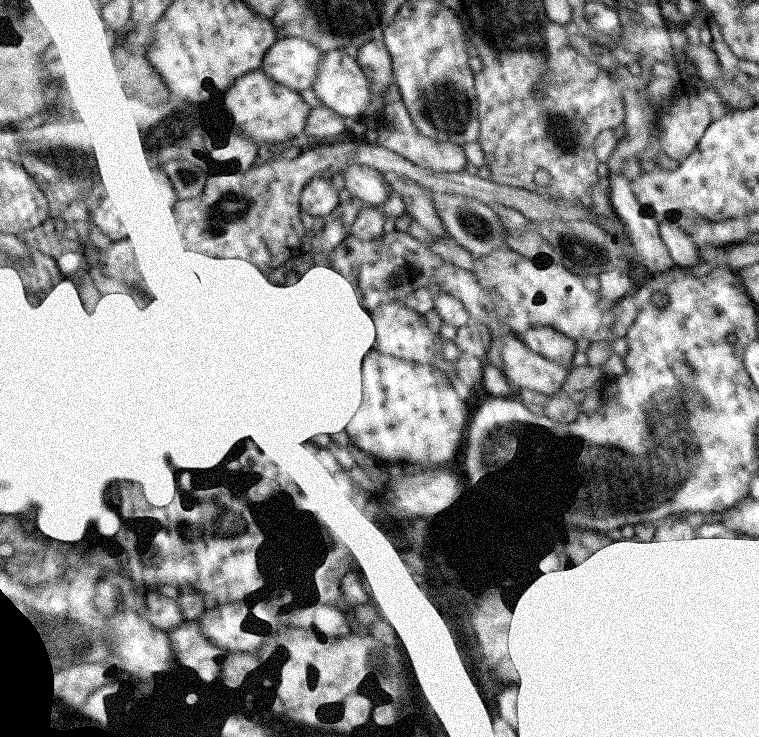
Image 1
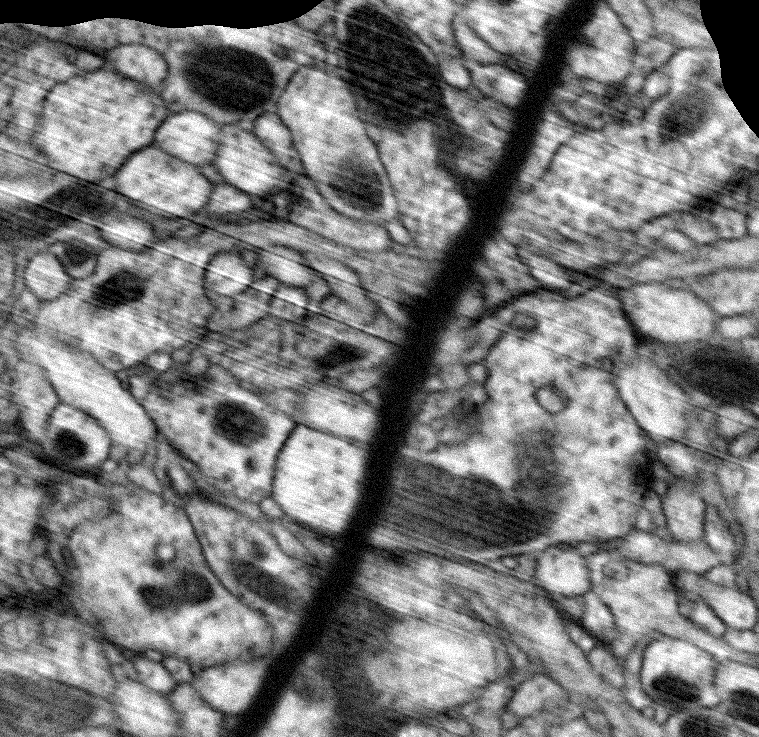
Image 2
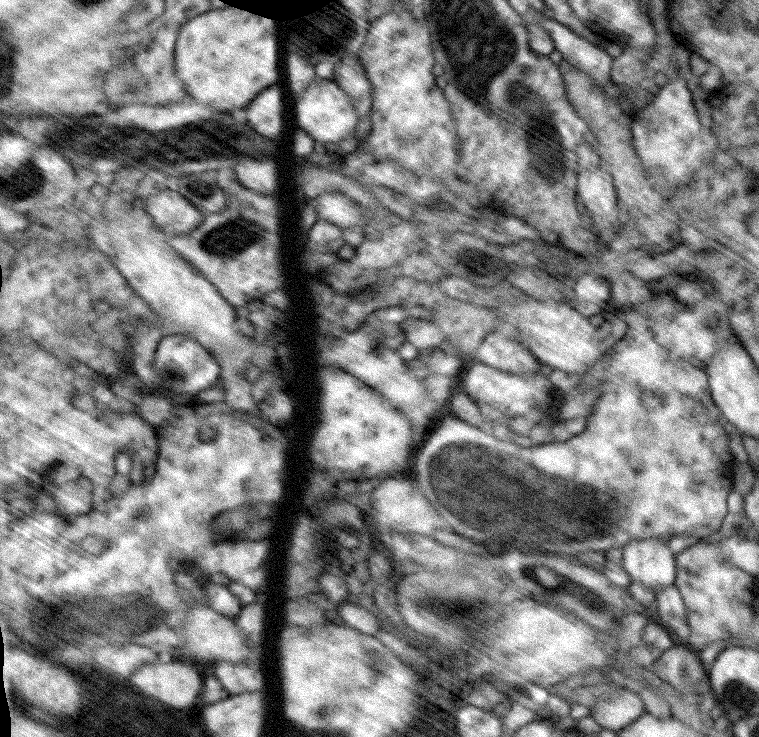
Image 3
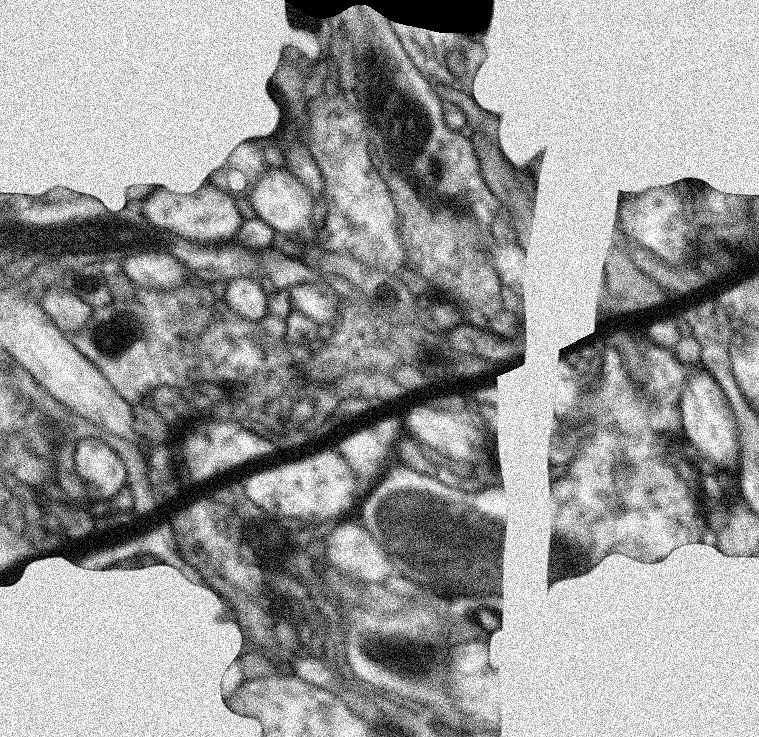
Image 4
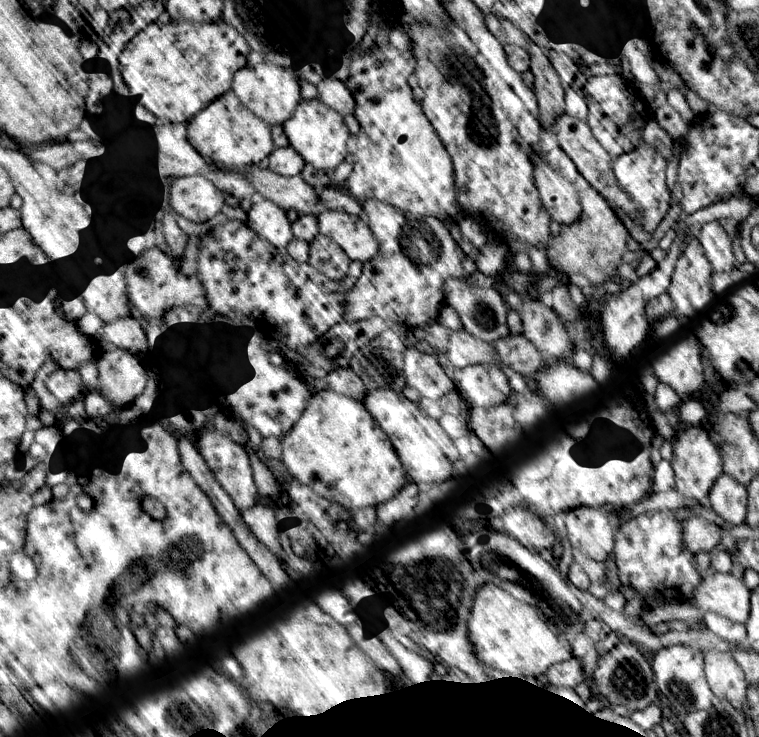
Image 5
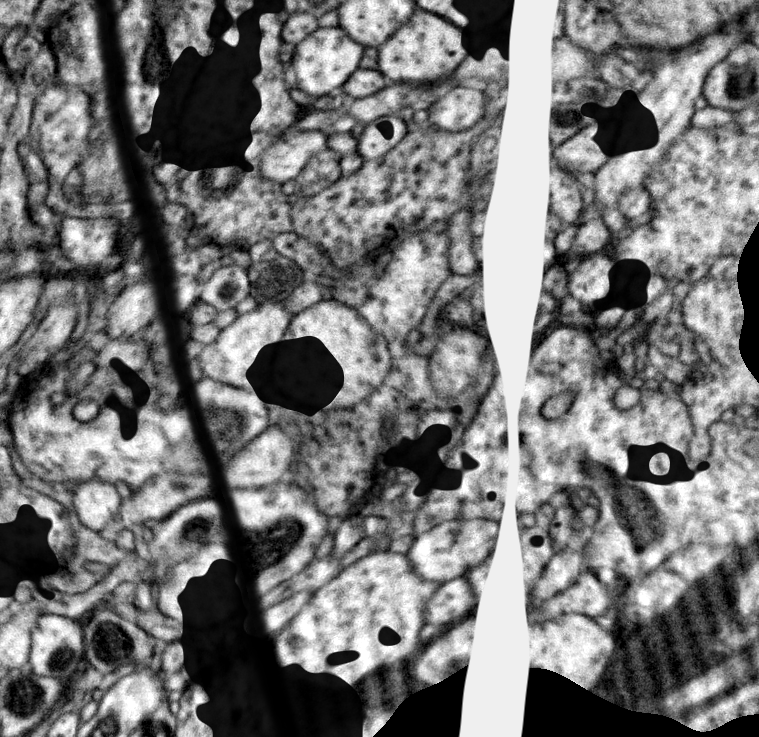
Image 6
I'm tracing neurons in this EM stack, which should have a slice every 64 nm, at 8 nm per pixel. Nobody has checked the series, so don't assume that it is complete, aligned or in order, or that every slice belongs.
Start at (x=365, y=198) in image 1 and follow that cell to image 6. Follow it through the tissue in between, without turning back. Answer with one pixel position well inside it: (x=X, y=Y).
(x=287, y=154)

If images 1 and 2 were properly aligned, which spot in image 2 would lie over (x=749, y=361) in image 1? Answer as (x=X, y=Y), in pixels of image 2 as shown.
(x=626, y=389)

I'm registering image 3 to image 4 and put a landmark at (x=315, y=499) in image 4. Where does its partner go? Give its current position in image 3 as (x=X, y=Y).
(x=365, y=452)

